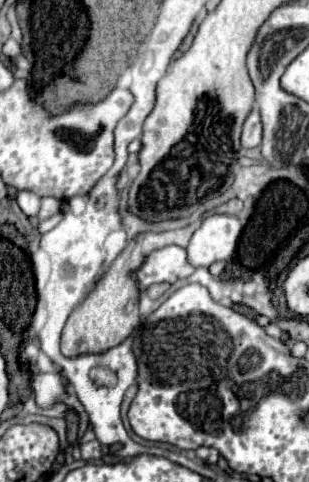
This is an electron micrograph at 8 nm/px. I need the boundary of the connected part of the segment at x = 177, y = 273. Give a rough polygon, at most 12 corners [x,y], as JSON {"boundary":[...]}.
{"boundary":[[169,245],[147,255],[135,275],[143,293],[153,283],[187,279],[187,251]]}

